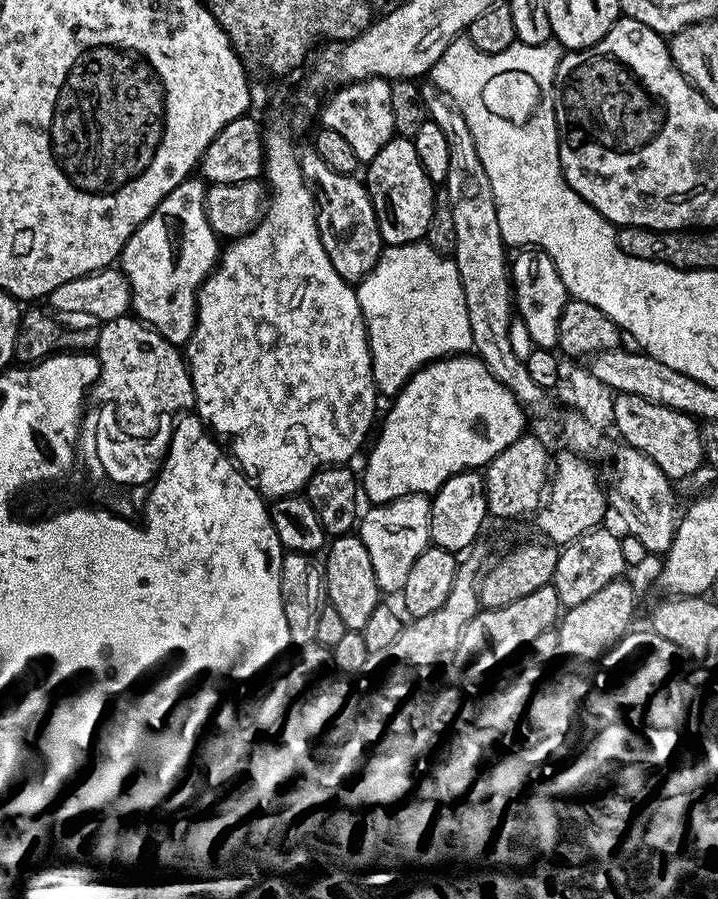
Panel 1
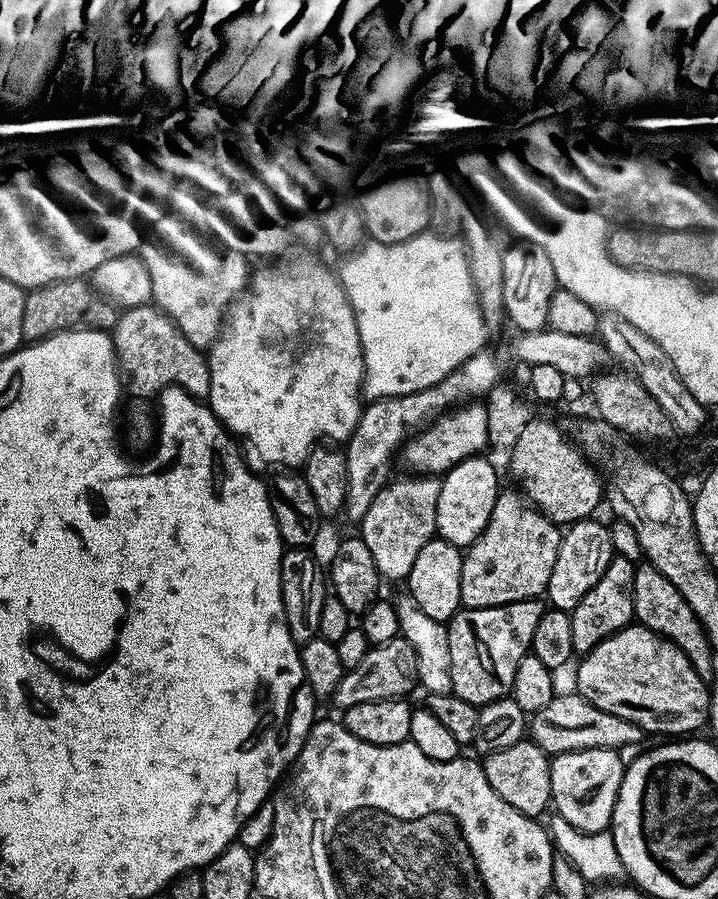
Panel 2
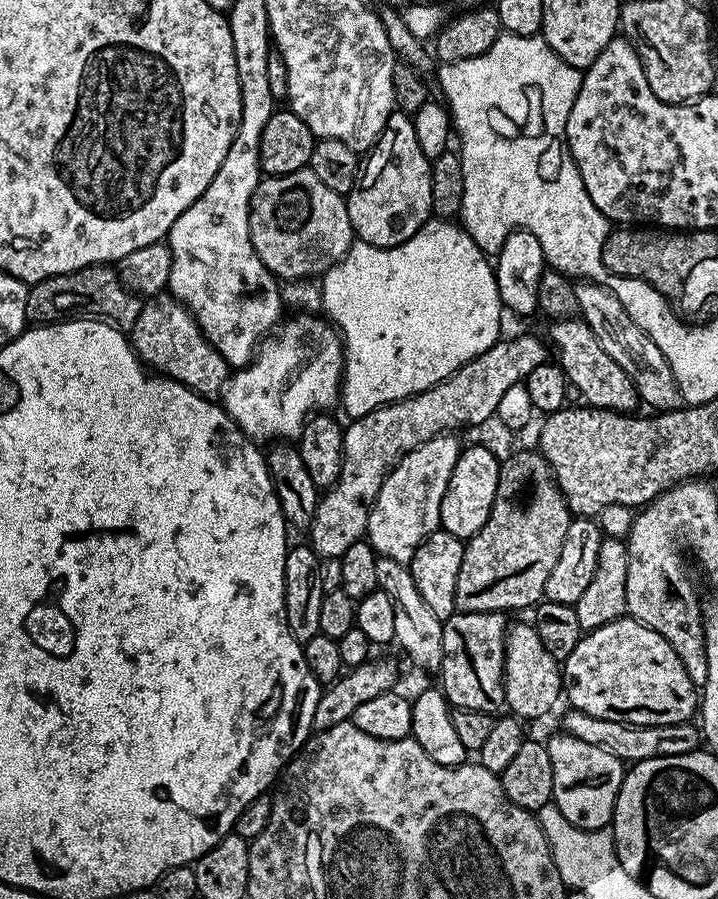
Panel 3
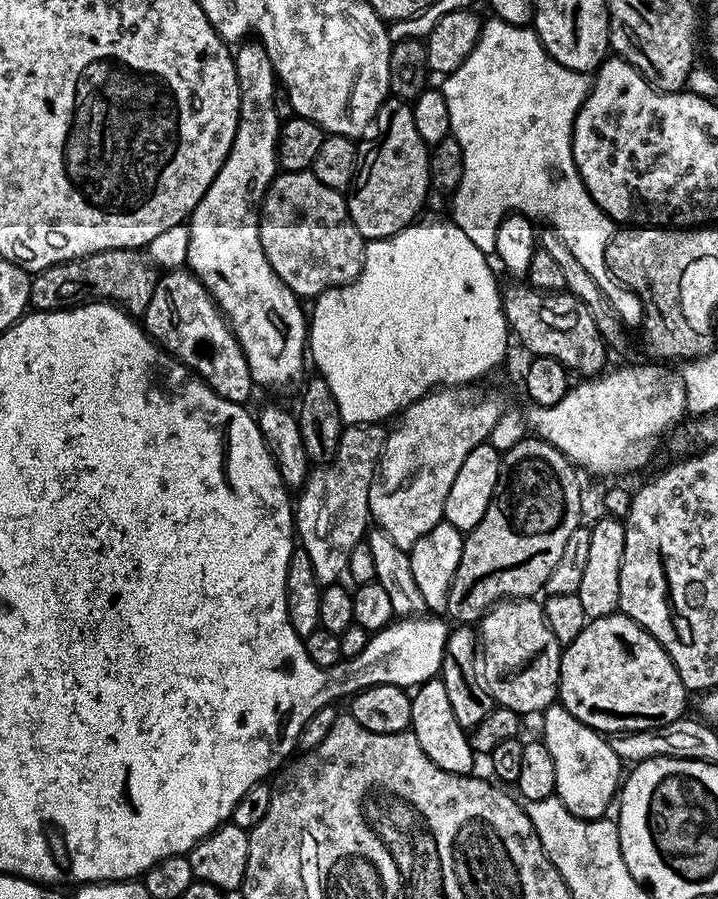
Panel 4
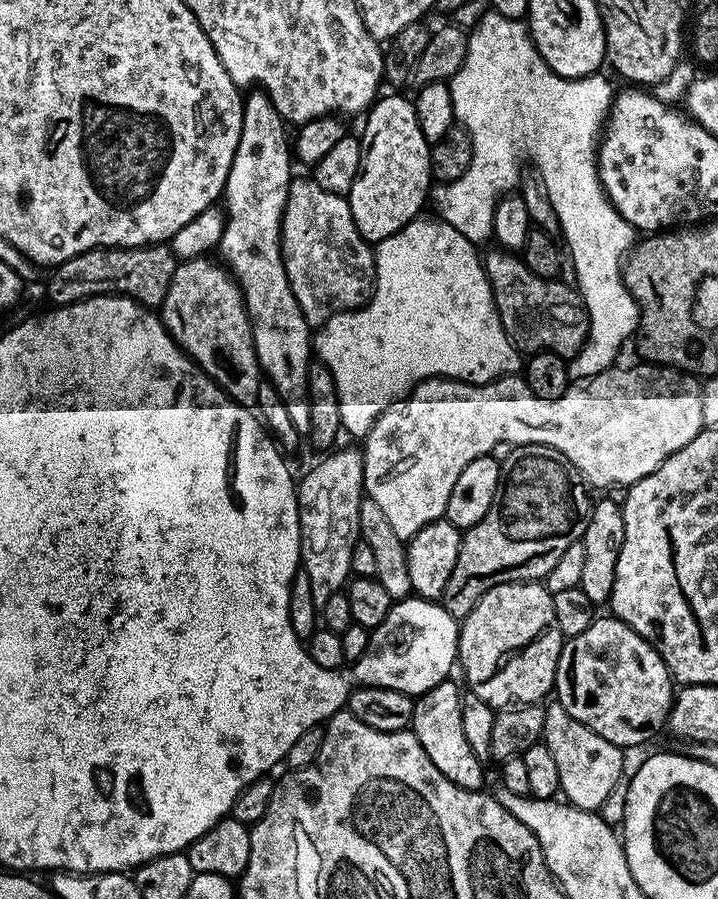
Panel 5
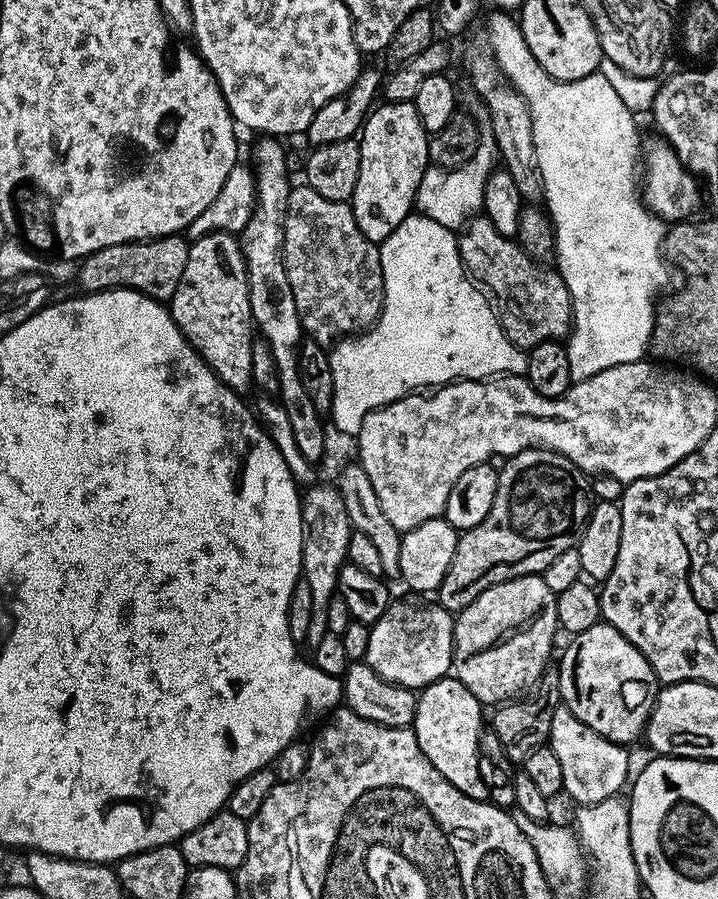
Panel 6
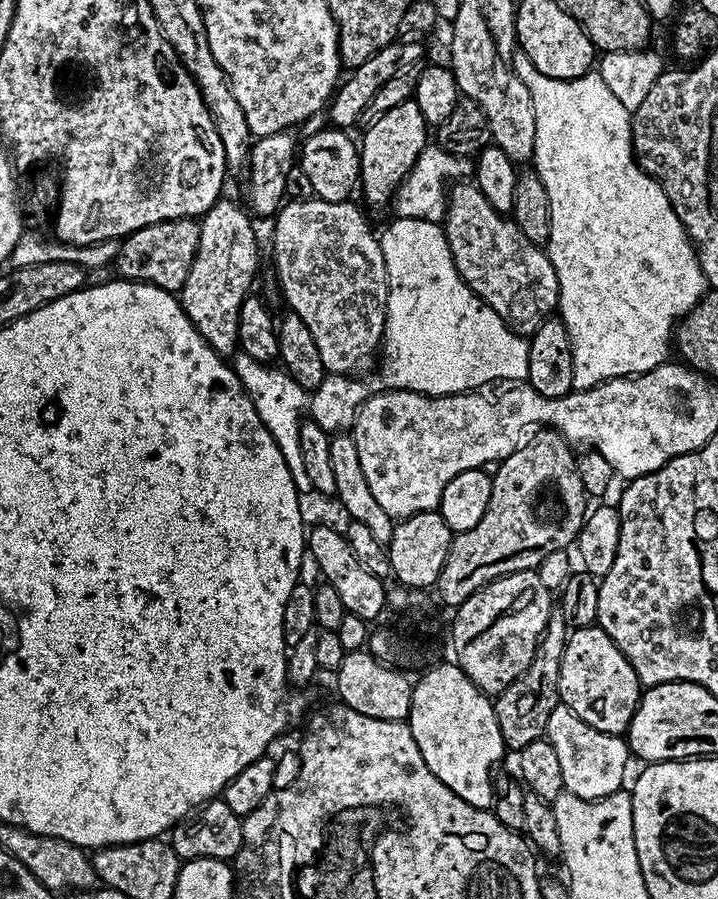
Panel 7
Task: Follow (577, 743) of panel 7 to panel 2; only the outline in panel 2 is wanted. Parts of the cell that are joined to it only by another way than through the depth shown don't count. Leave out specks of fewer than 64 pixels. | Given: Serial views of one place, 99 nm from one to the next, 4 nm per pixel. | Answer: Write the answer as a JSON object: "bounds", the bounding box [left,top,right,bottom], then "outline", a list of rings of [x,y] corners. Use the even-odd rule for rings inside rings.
{"bounds":[550,748,625,832],"outline":[[[583,748],[577,752],[561,752],[551,757],[550,786],[555,815],[561,816],[570,826],[583,832],[602,832],[612,823],[614,806],[620,793],[620,783],[624,777],[625,761],[620,761],[621,753],[614,748]]]}

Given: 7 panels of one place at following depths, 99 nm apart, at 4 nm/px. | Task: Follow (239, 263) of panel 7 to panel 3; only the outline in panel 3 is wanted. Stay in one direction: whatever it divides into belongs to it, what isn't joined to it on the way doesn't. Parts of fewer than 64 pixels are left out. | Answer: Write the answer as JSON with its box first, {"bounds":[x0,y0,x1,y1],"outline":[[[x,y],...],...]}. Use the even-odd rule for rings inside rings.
{"bounds":[130,298,226,397],"outline":[[[168,298],[165,304],[156,303],[160,302],[145,303],[130,326],[130,343],[137,356],[149,369],[157,368],[161,377],[182,382],[200,396],[219,397],[226,383],[224,357],[204,339],[200,327],[179,300]]]}

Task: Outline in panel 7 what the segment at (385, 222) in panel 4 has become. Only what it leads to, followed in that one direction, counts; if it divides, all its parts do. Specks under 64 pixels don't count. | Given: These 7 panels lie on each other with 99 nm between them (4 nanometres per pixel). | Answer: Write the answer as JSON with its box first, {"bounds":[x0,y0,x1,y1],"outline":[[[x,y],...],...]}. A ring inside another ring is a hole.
{"bounds":[359,99,430,208],"outline":[[[415,99],[404,100],[394,110],[375,117],[364,132],[364,141],[359,141],[360,183],[359,191],[364,191],[364,200],[372,208],[384,208],[393,203],[396,189],[408,177],[414,162],[430,140],[430,125],[422,118]]]}

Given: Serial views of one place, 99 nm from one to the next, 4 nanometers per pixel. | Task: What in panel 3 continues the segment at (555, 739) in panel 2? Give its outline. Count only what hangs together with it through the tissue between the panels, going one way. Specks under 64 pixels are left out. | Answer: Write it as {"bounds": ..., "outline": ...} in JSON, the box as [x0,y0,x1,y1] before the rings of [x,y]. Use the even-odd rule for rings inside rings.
{"bounds":[563,710,702,762],"outline":[[[568,710],[568,713],[565,714],[563,731],[574,738],[580,738],[582,742],[590,742],[590,746],[598,746],[602,750],[614,754],[621,762],[649,760],[655,756],[686,754],[687,752],[697,751],[702,744],[701,729],[692,722],[686,724],[671,724],[670,726],[642,726],[641,724],[614,722],[606,718],[594,718],[594,714],[586,714],[585,712],[578,712],[575,710]]]}

